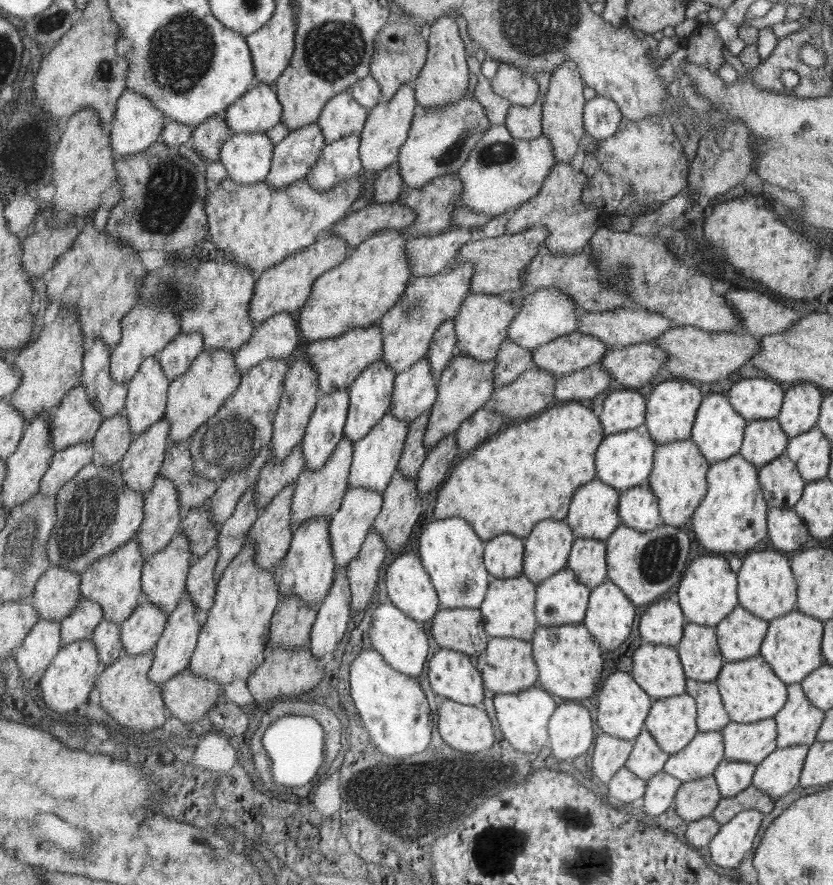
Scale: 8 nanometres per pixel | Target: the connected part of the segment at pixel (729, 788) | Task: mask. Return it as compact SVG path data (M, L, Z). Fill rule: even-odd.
M727 760L717 766L712 776L716 778L722 796L736 796L753 784L756 770L755 763Z

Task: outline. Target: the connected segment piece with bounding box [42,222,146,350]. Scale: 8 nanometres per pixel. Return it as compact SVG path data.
M89 222L74 239L70 250L57 258L42 283L51 303L60 302L61 308L74 307L77 310L87 343L100 337L110 350L120 344L124 318L129 314L128 310L132 311L134 304L139 301L138 290L144 285L142 282L146 272L144 264L136 258L136 252L132 247L126 248L126 252L128 256L126 256L126 268L124 268L124 245L117 238L112 238L105 229L96 230L95 226Z

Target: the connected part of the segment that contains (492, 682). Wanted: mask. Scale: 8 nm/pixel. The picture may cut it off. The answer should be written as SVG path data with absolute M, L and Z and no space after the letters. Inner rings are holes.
M490 637L489 648L477 655L478 670L485 677L485 685L495 694L514 694L520 690L534 687L538 680L538 670L532 658L532 644L530 641L514 640L514 638Z

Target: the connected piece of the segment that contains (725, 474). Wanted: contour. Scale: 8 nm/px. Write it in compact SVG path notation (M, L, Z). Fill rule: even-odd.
M740 453L726 461L711 464L708 472L709 490L690 520L694 538L698 546L704 546L712 552L744 552L750 550L754 544L758 544L766 536L766 506L767 499L761 490L760 468L748 459L744 459Z

